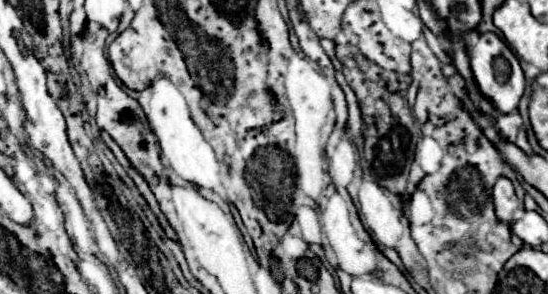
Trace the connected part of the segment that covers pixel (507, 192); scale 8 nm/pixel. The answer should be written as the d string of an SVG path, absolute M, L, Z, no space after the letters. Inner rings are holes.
M500 177L496 181L492 199L494 199L494 211L496 211L498 221L510 225L512 223L512 213L518 209L518 199L516 199L512 183L506 177Z

